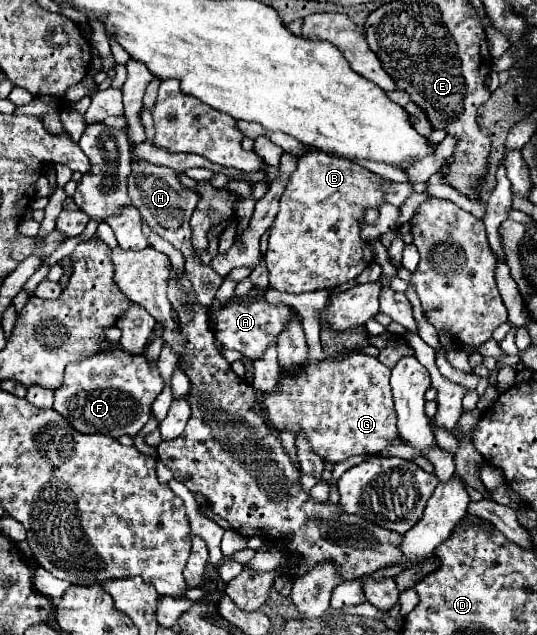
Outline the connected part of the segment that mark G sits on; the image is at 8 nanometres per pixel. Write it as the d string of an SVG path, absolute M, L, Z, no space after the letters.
M339 350L321 360L307 358L307 362L295 370L281 370L279 386L275 392L263 392L259 406L269 426L279 434L303 434L311 450L323 462L331 464L353 456L379 454L399 440L389 368L375 356L359 350Z

